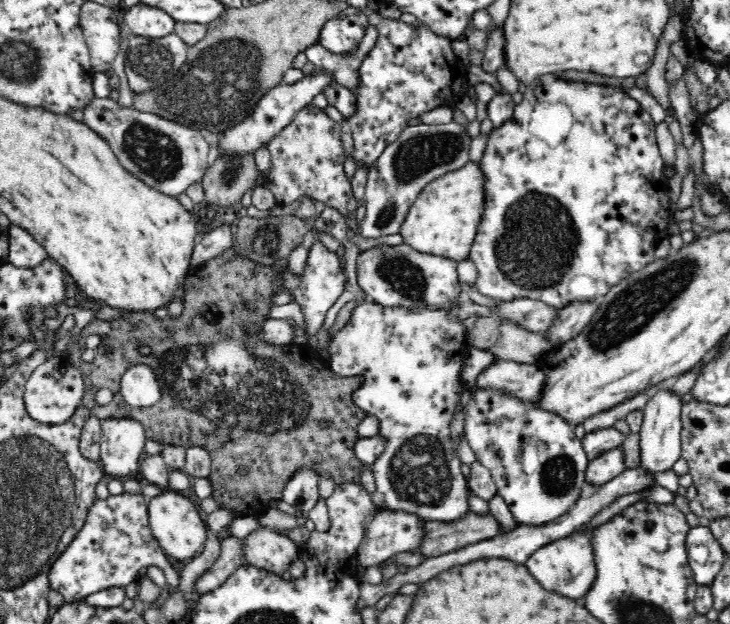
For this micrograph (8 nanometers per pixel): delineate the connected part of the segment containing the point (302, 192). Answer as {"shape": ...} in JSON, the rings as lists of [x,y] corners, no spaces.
{"shape":[[[308,104],[295,114],[294,122],[269,144],[271,167],[266,184],[279,205],[302,203],[307,198],[334,208],[342,217],[348,216],[348,205],[354,202],[350,178],[344,170],[346,130],[334,122],[322,108]]]}

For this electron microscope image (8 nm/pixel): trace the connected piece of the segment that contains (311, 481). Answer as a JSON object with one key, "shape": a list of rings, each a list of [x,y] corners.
{"shape":[[[308,470],[294,475],[286,484],[282,499],[294,506],[299,513],[306,515],[318,502],[318,479]]]}

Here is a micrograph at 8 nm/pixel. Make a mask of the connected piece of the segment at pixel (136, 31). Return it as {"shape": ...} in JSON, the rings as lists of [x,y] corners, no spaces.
{"shape":[[[139,4],[126,11],[125,22],[131,35],[160,38],[175,32],[175,20],[170,15]]]}

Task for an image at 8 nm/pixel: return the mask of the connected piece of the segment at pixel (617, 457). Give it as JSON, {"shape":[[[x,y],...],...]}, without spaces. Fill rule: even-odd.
{"shape":[[[622,449],[609,450],[589,462],[587,482],[598,488],[613,478],[620,476],[627,466],[625,465]]]}

